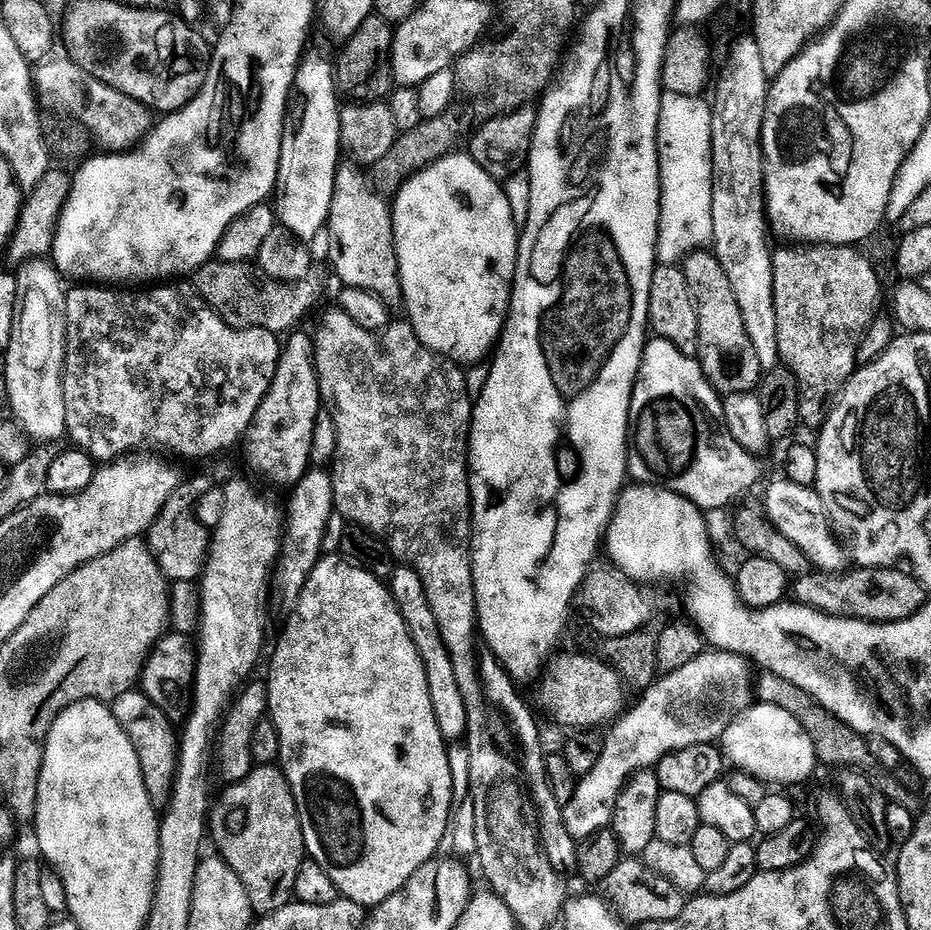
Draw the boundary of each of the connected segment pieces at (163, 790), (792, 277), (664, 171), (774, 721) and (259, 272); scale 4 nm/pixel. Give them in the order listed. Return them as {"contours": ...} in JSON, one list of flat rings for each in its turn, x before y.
{"contours":[[[143,690,125,692,111,701,110,707,138,754,150,798,157,805,167,805,172,798,172,786,176,783,178,771,178,732,172,729,170,716,159,709]],[[806,246,800,252,779,252,772,257,772,289,774,290,774,314,778,322,778,350,783,367,792,371,794,379,800,383,800,400,798,396,798,420,813,432,823,428,827,415,830,411,830,401,843,389,849,380,853,379,858,367,856,355,860,349,860,343,864,341,864,334,872,327,877,319,876,303,880,300,880,276,872,269,872,264,860,253,861,249,856,246]],[[665,91,657,116,660,178,657,261,679,265,692,253,707,247,713,238,713,114,711,105,701,97]],[[757,702,756,705,745,707,740,715,733,720,732,725,719,737,719,747,722,749,727,763,736,768,741,768,748,776,757,776,768,784,800,784,812,776,812,771,818,768,814,742,810,742,810,734,802,730,798,718,794,714,786,714,782,706]],[[213,258,194,273,194,288,231,328,261,328,277,334,288,334,319,302,324,292,324,284,316,276,312,274,307,279,285,283,269,279,267,273,255,263,235,264]]]}

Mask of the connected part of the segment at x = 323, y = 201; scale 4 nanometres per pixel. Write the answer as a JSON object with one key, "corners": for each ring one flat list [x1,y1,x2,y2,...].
{"corners":[[316,60,313,64,301,63,296,70,296,83,292,85,288,115,284,118,284,133,280,147,280,169,274,193,274,211,279,223,301,241,312,240,319,232,321,235,328,222,330,206,334,198,334,182,342,163,340,139,342,106,340,108,339,102,341,103,336,90,333,65,329,61,327,64,324,60]]}

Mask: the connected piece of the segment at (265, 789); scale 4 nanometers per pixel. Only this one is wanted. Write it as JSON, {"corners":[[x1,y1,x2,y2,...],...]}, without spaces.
{"corners":[[256,766,246,778,235,781,224,792,220,805,215,805,210,816,210,832,216,835,215,851,227,859,228,864,242,878,246,894,256,914,267,914,282,906,293,903,295,879,299,868,306,859,304,835,300,825,298,806,290,790,290,782,284,776,284,769,279,766]]}

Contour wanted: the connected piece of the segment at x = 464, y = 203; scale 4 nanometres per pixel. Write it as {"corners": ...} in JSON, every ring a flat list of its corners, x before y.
{"corners":[[449,154,444,156,437,164,429,164,427,168,405,180,400,191,395,193,390,207,392,209,392,225,394,226,398,270,400,271,400,281,404,291,403,307,405,309,408,308,407,323,412,325,412,329,416,332,416,337,431,352,435,352,437,356,445,361,463,362,468,365,474,363,475,360,482,359,484,355,487,357,495,349,500,339,500,333,504,330,504,322,508,319,508,303,512,301,512,279,516,277,516,252,520,249,520,241,518,239,518,224,516,228,516,220,512,217,512,204,508,201,507,194,504,193,505,185,490,174,486,174,486,170,482,170,482,166,478,166,478,162,474,162,471,155,456,155]]}

